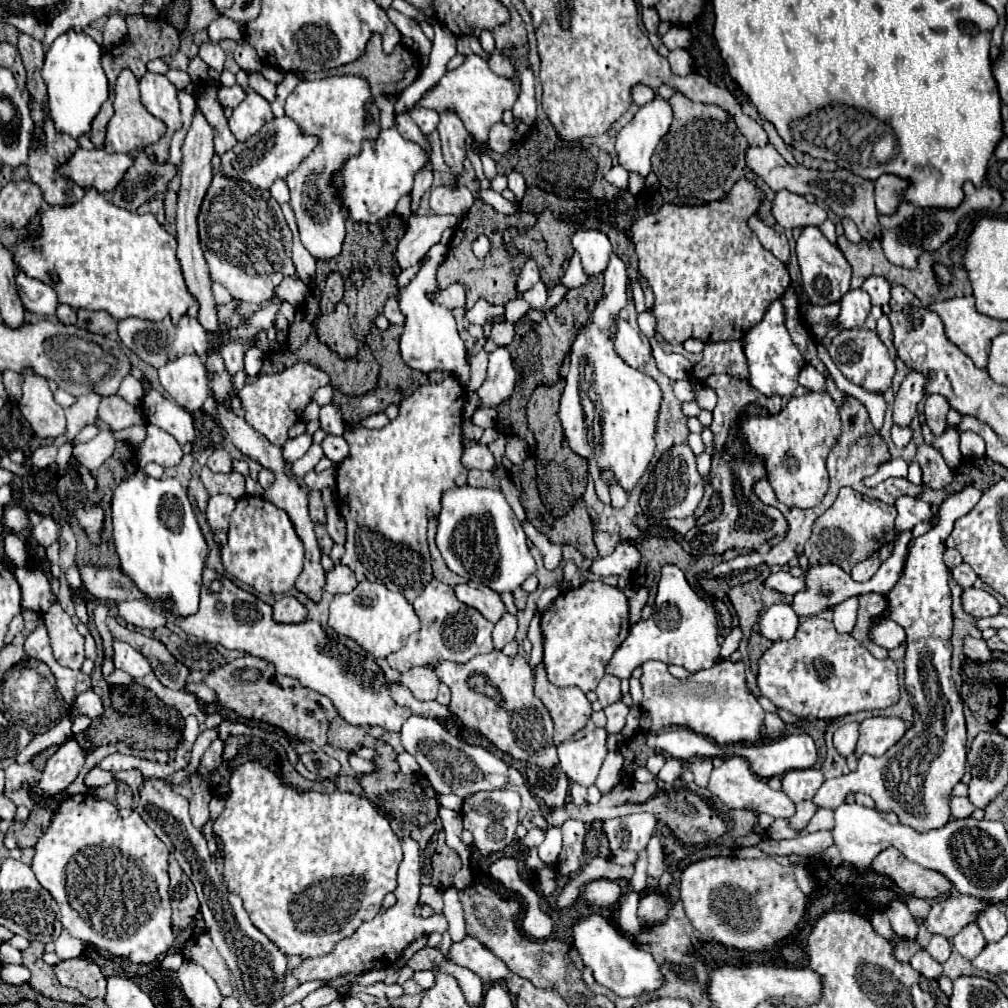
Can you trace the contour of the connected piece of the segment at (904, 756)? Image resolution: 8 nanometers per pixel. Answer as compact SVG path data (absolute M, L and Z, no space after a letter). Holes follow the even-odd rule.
M964 486L960 492L950 494L938 508L938 522L922 536L914 538L914 542L910 544L908 550L908 558L906 558L906 566L904 566L904 574L902 578L896 582L896 586L886 594L888 598L888 610L886 616L892 618L894 622L898 622L904 630L906 630L906 690L910 694L910 702L914 706L914 724L912 728L902 736L902 740L898 740L898 744L894 744L886 754L882 756L870 756L870 754L862 754L858 760L858 768L854 772L850 772L848 776L840 776L840 778L832 778L826 780L820 790L814 794L812 802L818 808L830 808L836 810L846 799L846 790L858 790L864 794L870 794L872 800L876 802L876 810L882 814L894 812L900 820L900 824L914 828L916 832L928 832L928 830L936 830L948 824L950 816L950 794L954 784L958 784L964 776L966 770L966 726L964 726L964 714L962 714L962 704L960 704L960 696L954 688L954 682L950 678L950 656L952 656L952 646L950 646L950 634L952 634L952 612L950 612L950 604L952 604L952 596L950 596L950 586L948 586L948 568L942 560L944 550L946 550L946 538L954 528L954 522L958 518L962 518L964 514L968 514L978 500L982 498L982 490L974 488L974 486ZM918 774L924 778L922 784L922 804L924 804L924 814L918 816Z

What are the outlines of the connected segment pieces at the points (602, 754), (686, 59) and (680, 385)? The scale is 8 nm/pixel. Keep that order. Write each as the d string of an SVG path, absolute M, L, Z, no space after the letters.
M596 728L594 732L588 732L578 740L562 742L558 746L558 758L564 774L572 782L578 782L586 788L592 786L608 754L606 740L608 740L606 728Z
M682 48L672 50L668 54L668 62L670 62L670 70L678 76L692 72L692 56L688 54L688 50L682 50Z
M676 382L674 394L680 402L692 402L696 398L696 388L692 386L692 382Z

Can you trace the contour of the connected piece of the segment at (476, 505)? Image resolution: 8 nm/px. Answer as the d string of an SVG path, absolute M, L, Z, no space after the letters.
M462 486L444 492L436 546L446 566L458 576L486 584L496 592L514 592L536 570L526 542L528 538L500 488Z

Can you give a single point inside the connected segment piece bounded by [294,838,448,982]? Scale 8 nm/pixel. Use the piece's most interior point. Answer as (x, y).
(376, 944)

